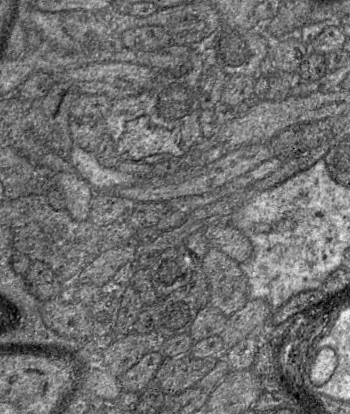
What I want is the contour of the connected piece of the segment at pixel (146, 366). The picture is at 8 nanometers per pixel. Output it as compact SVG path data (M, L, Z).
M159 350L146 353L135 365L118 378L122 391L140 394L153 379L156 371L164 360Z

